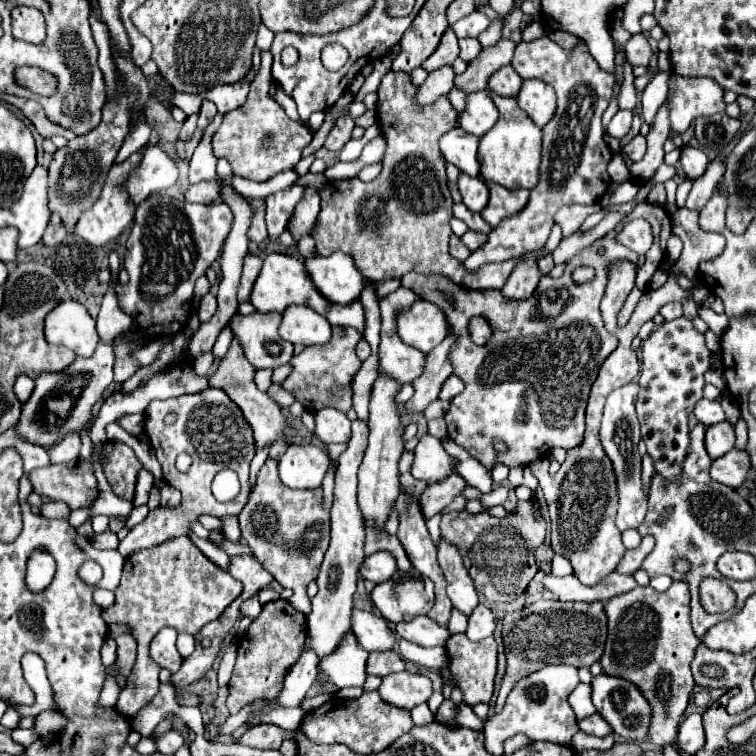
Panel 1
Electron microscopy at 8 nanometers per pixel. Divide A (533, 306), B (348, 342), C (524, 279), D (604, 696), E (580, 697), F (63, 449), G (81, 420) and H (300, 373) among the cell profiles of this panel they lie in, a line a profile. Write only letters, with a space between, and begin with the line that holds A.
A
B H
C
D
E
F
G

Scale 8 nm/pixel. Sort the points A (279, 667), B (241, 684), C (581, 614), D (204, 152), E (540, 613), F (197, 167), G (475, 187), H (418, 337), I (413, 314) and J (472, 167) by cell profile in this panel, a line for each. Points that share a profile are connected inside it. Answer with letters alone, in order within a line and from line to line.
A B
C E
D F
G
H I
J

